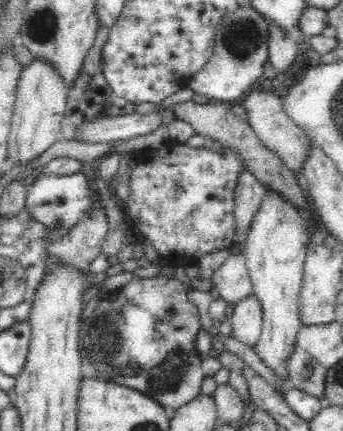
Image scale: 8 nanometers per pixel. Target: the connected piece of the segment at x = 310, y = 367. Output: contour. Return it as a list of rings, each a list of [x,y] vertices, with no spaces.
[[[296,342],[293,352],[286,358],[286,376],[293,387],[322,399],[326,369]]]

